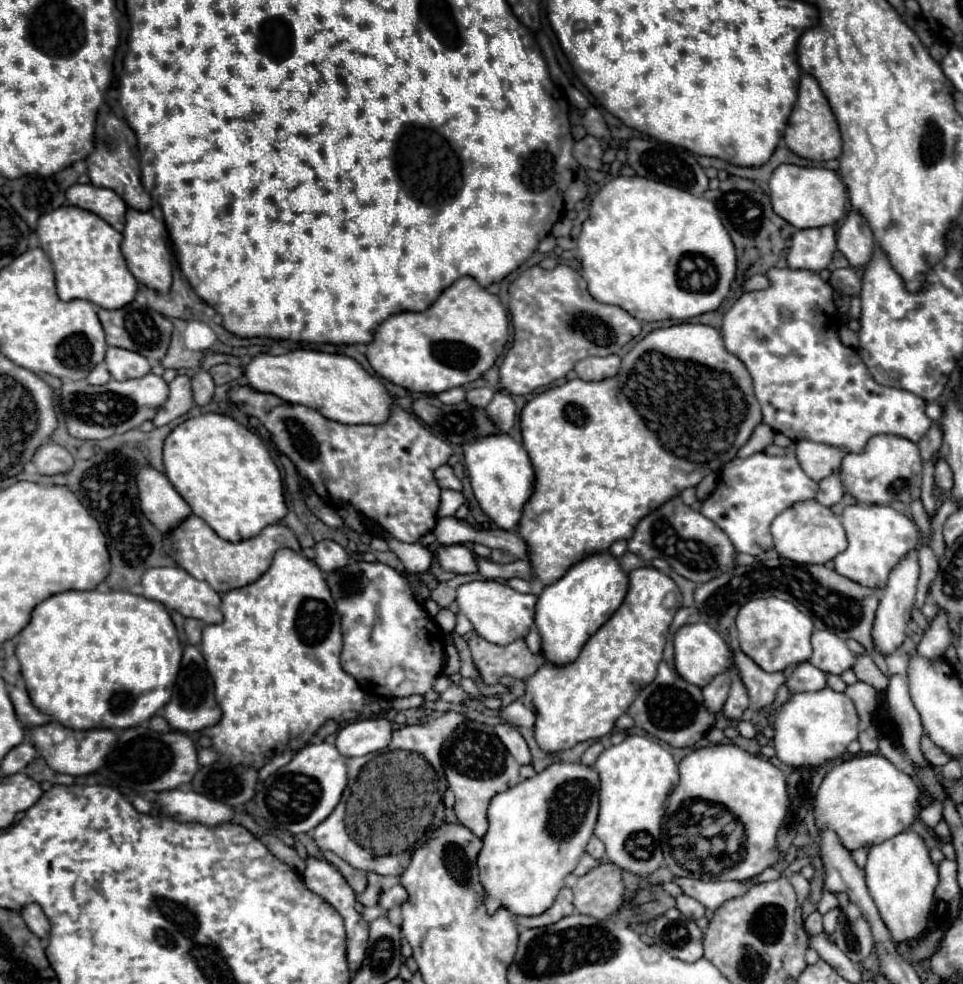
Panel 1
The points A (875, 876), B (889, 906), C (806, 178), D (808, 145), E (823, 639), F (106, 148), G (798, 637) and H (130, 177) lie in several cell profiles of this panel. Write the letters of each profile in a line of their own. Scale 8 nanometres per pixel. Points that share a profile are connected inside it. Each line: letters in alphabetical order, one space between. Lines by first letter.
A B
C
D
E
F H
G

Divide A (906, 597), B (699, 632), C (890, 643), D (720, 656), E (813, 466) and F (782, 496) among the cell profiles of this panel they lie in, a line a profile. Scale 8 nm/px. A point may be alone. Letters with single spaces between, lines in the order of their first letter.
A C
B D
E
F

